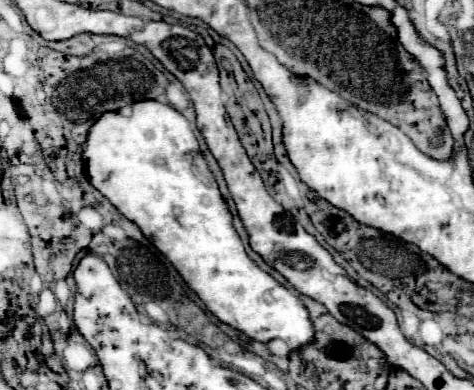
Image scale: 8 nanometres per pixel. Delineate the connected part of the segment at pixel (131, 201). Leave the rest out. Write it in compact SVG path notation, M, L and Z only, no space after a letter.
M137 101L131 105L129 115L101 115L101 119L89 129L89 137L83 145L83 161L89 183L99 189L129 221L139 225L143 235L171 261L185 283L219 321L259 343L269 343L279 337L291 347L291 351L299 351L299 347L315 343L315 327L311 327L309 311L303 307L301 299L283 287L273 275L257 267L257 263L247 255L233 225L229 205L219 191L189 121L179 111L157 101Z

